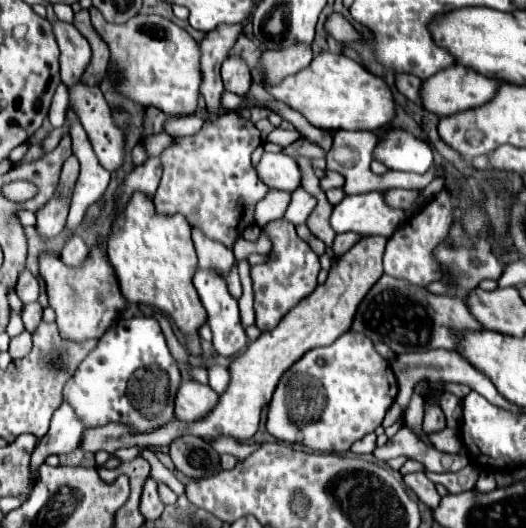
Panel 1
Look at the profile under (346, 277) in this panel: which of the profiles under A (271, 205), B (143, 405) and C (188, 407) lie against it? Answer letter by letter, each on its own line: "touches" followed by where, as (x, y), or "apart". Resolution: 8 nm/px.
A: apart
B: touches (129, 429)
C: touches (201, 418)

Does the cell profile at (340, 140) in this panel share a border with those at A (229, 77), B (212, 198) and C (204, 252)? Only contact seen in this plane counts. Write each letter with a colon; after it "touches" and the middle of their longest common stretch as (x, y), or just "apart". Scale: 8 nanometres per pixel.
A: apart
B: apart
C: apart

